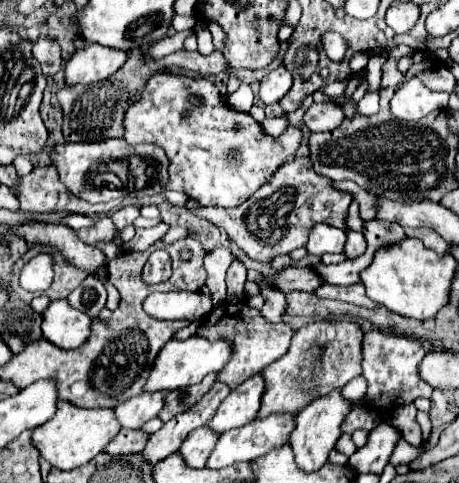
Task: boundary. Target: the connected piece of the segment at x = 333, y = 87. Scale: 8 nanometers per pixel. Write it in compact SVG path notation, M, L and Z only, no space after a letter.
M353 73L351 77L347 77L347 79L343 79L343 81L333 81L333 83L329 83L329 85L325 85L323 87L323 91L329 95L329 97L337 97L337 95L341 95L343 91L345 91L345 87L347 87L347 83L355 77L357 73Z

